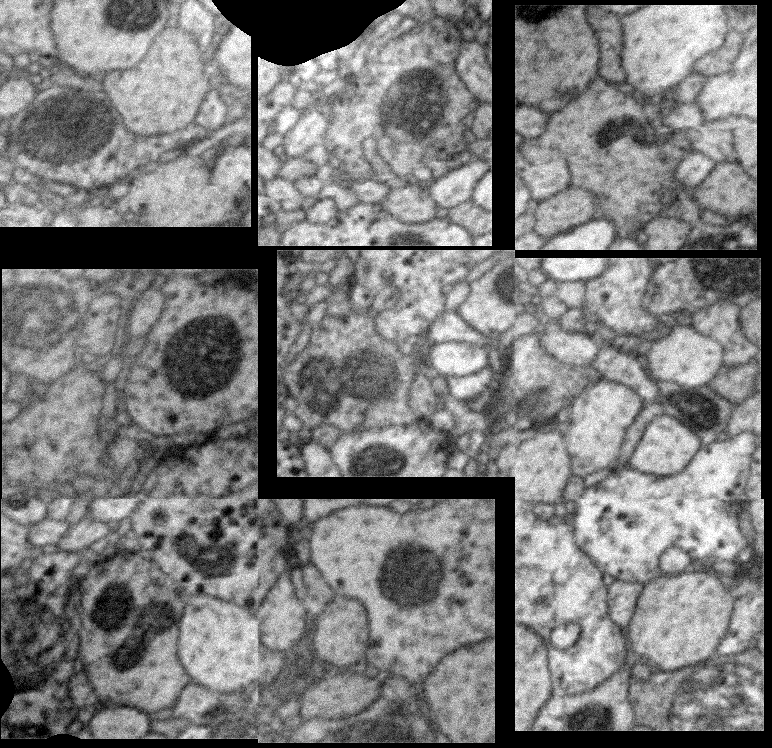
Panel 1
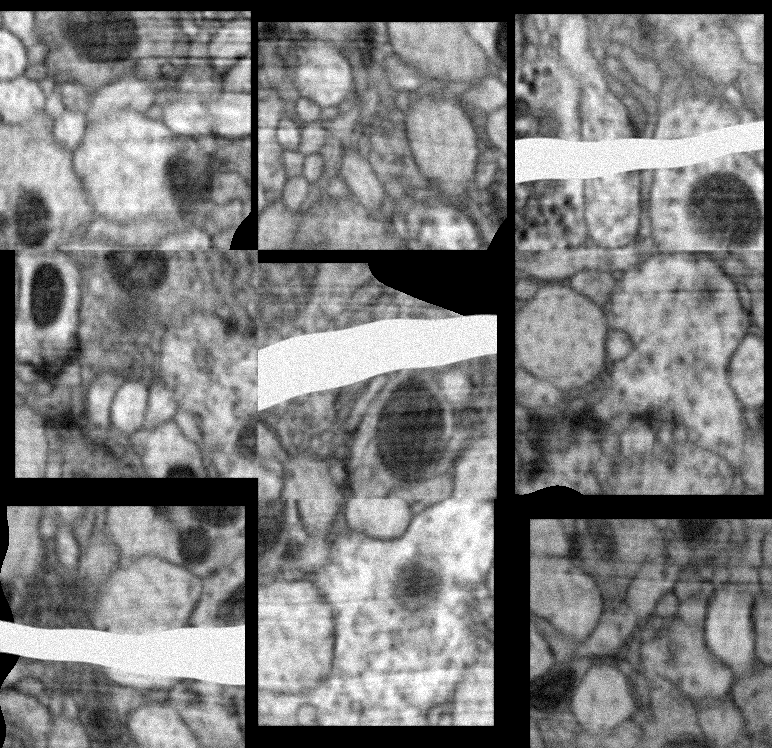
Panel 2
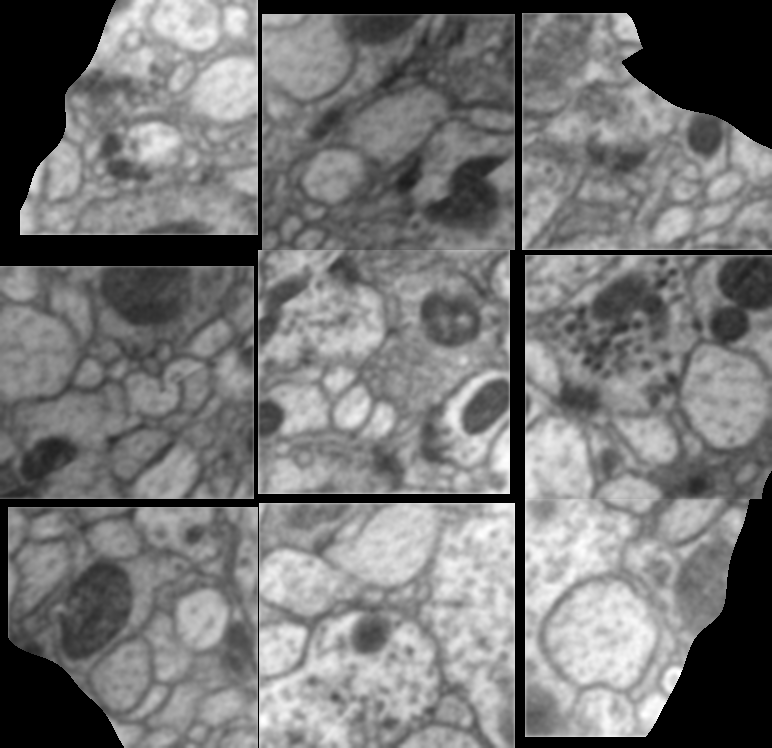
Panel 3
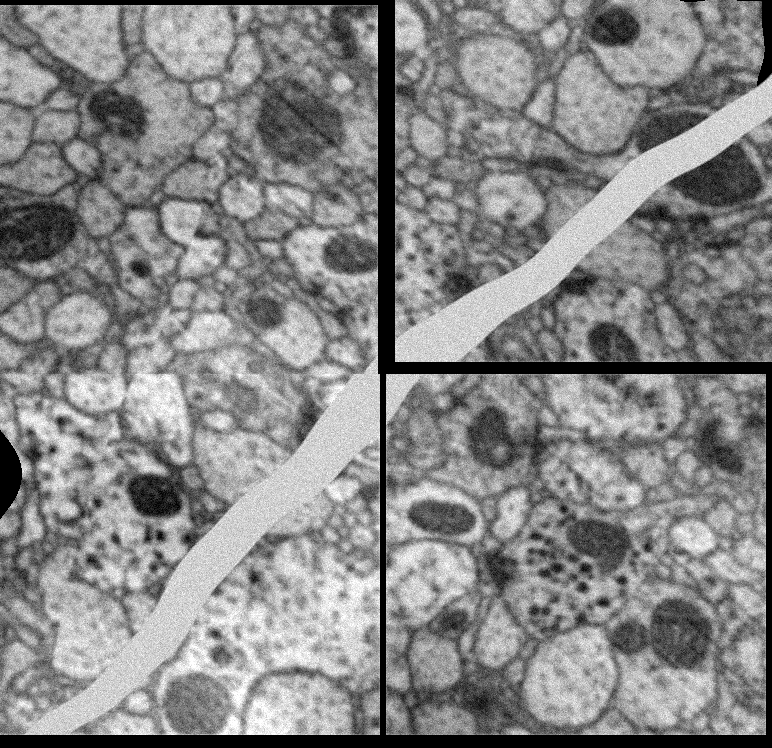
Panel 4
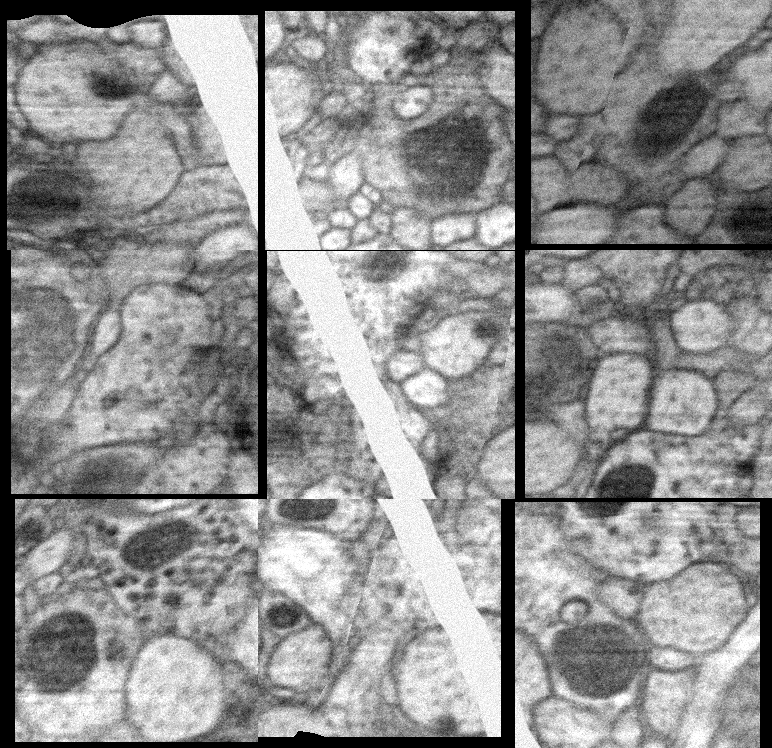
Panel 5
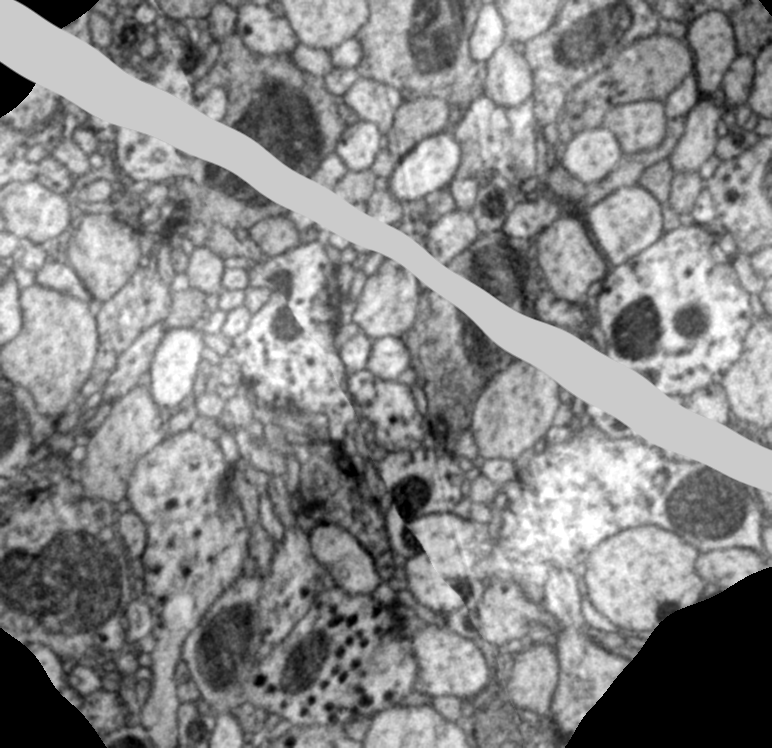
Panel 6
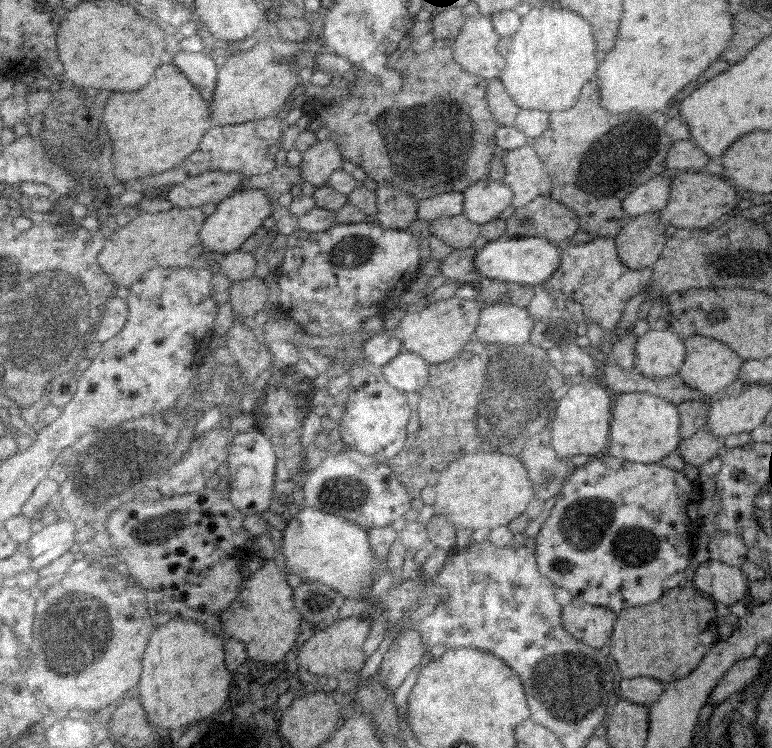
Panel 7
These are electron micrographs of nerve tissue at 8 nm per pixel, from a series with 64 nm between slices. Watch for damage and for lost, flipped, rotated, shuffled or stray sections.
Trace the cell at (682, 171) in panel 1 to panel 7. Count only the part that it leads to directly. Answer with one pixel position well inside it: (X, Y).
(648, 199)

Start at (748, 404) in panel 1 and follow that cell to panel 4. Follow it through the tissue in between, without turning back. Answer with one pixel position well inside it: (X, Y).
(22, 374)

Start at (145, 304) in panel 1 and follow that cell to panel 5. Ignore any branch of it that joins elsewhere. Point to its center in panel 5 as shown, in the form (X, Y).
(110, 325)

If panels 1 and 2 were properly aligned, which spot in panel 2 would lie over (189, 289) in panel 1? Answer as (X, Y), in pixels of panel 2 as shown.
(269, 488)

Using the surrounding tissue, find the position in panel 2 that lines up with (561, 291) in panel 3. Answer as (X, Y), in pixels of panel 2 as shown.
(593, 203)

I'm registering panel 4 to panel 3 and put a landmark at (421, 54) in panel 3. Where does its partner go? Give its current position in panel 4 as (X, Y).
(682, 228)

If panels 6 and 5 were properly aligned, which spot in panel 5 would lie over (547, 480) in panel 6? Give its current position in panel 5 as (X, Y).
(485, 523)

